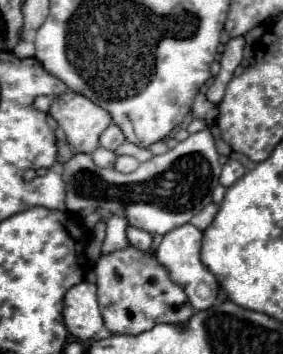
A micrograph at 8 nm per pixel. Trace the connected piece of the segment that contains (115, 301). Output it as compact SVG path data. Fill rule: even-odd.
M128 247L112 255L102 255L96 261L94 271L102 319L110 333L140 335L160 323L186 327L196 313L182 287L170 279L168 269L162 267L154 255Z

